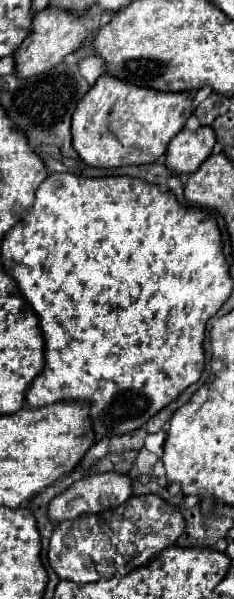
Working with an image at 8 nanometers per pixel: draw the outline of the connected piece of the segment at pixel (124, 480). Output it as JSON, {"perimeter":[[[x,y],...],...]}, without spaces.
{"perimeter":[[[96,473],[90,477],[84,477],[80,481],[76,481],[72,487],[68,487],[64,493],[60,493],[58,497],[52,499],[52,503],[48,505],[48,517],[54,525],[58,525],[60,521],[66,519],[76,519],[84,513],[100,513],[104,509],[112,509],[112,507],[120,507],[122,503],[126,503],[132,495],[132,479],[128,475],[122,473]]]}

